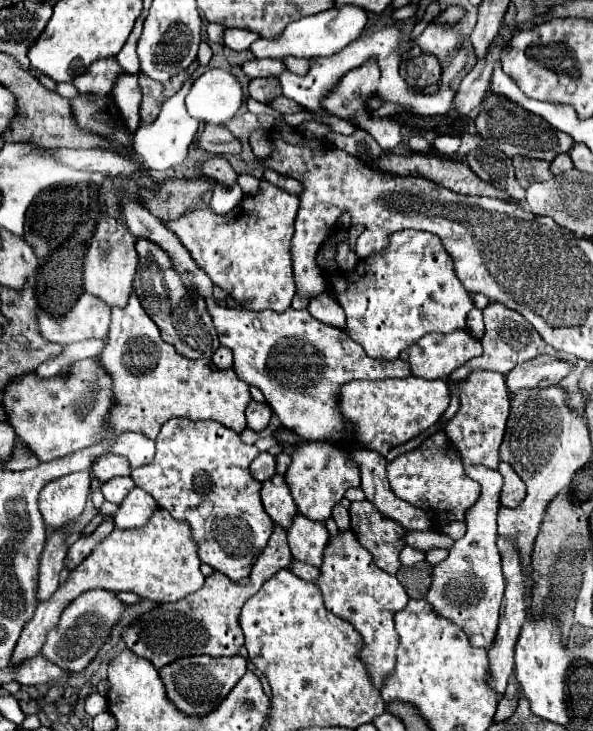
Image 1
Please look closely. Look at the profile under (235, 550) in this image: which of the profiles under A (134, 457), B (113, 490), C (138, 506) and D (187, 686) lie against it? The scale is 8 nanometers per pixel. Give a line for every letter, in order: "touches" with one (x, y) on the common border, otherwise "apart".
A: touches (153, 457)
B: touches (133, 481)
C: touches (149, 494)
D: apart

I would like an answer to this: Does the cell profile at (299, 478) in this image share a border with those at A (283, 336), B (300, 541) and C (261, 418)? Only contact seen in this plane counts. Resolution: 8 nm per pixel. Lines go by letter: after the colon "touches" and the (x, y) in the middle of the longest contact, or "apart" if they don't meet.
A: touches (341, 450)
B: touches (310, 518)
C: apart

